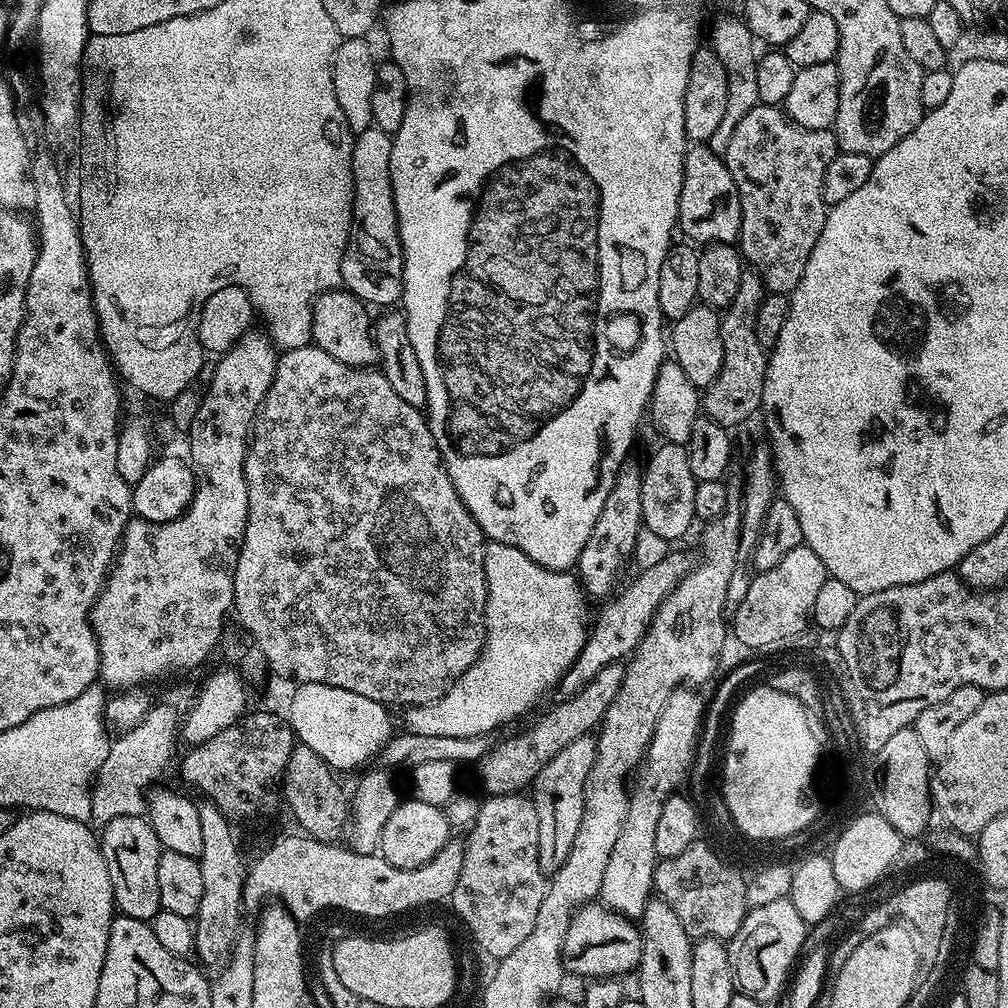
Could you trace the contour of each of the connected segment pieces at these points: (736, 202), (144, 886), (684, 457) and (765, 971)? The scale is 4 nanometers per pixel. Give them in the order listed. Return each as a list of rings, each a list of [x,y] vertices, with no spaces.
[[[693,143],[684,154],[682,190],[678,198],[676,219],[679,231],[681,233],[684,231],[689,236],[685,236],[689,241],[700,246],[735,245],[740,239],[742,206],[738,190],[734,186],[734,178],[728,167],[724,165],[723,155],[709,150],[707,143]]]
[[[141,815],[114,818],[103,825],[98,839],[106,858],[106,870],[110,870],[110,886],[114,890],[119,915],[152,921],[162,911],[158,894],[158,858],[162,849],[158,834],[154,834],[151,824]]]
[[[667,442],[659,445],[661,448],[643,465],[642,478],[642,514],[643,527],[648,528],[660,540],[680,540],[688,532],[688,527],[694,524],[692,503],[696,479],[690,474],[690,458],[688,450],[682,444]]]
[[[787,898],[770,902],[766,906],[749,908],[742,926],[733,934],[731,940],[727,941],[730,966],[737,989],[750,998],[765,1002],[771,1002],[772,999],[775,1001],[785,991],[790,973],[801,955],[804,931],[804,920],[798,918],[798,910],[794,910],[792,901]]]

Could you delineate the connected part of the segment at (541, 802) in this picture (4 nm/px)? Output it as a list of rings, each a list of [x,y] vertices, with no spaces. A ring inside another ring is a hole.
[[[589,734],[574,738],[570,746],[562,746],[530,785],[530,798],[538,810],[538,862],[546,876],[551,876],[561,868],[569,857],[578,827],[585,812],[585,786],[590,770],[596,761],[597,737]]]

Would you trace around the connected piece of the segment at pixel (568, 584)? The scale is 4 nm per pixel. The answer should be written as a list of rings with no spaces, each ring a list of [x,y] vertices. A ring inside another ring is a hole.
[[[488,540],[484,545],[484,569],[486,570],[486,610],[484,611],[484,645],[480,651],[480,656],[476,659],[476,664],[466,670],[451,684],[444,692],[442,698],[438,698],[433,704],[418,704],[407,709],[404,716],[403,727],[414,734],[439,734],[445,738],[474,738],[475,736],[486,736],[495,733],[495,728],[500,728],[503,724],[508,724],[511,720],[519,718],[523,712],[528,712],[548,691],[555,689],[562,677],[568,672],[569,666],[576,661],[582,646],[586,642],[588,632],[586,631],[586,620],[584,624],[584,600],[585,593],[579,583],[568,572],[555,572],[546,566],[538,566],[522,550],[518,550],[509,544],[499,544],[493,540]]]

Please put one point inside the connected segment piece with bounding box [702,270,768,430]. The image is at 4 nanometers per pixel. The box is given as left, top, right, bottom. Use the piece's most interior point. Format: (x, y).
(735, 395)

